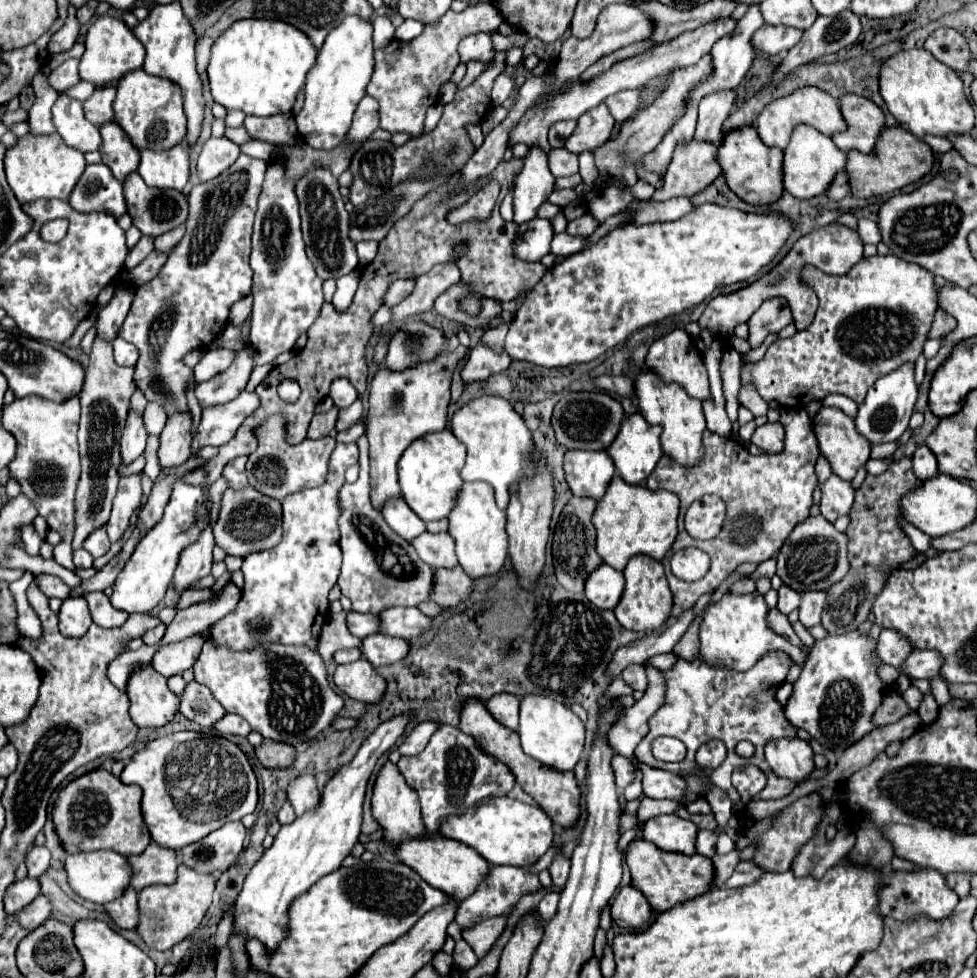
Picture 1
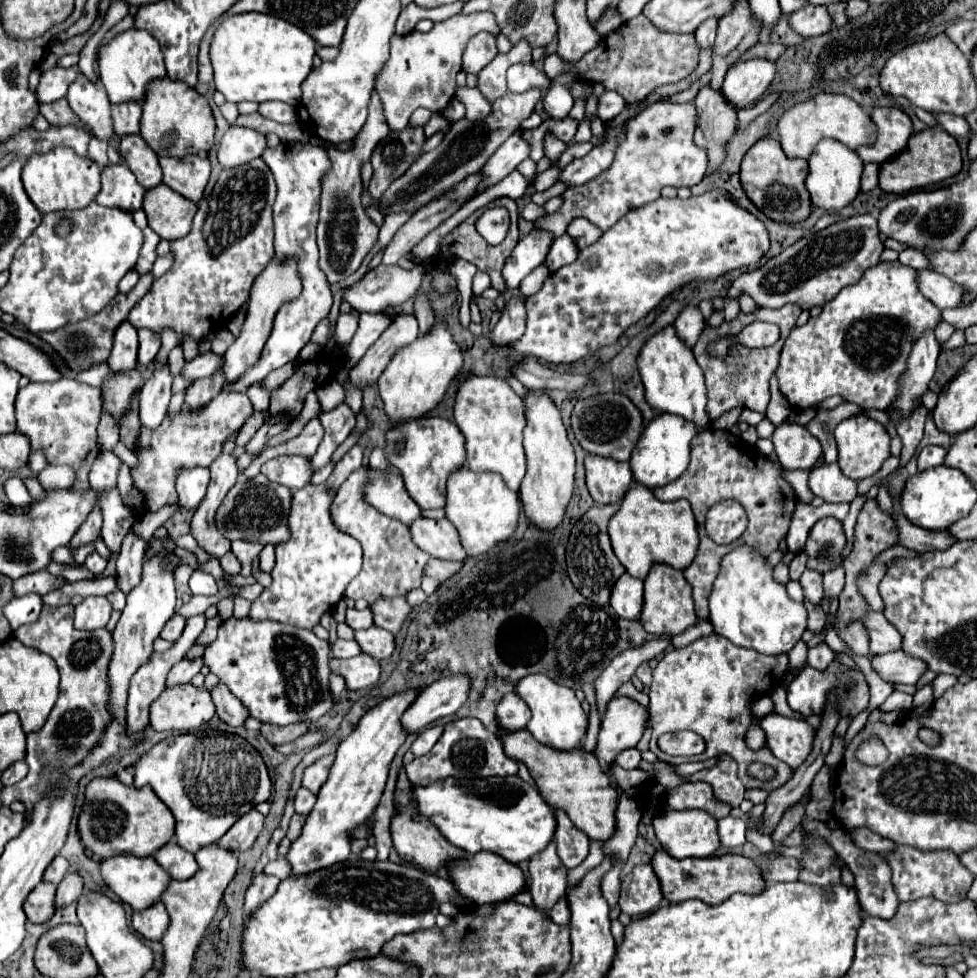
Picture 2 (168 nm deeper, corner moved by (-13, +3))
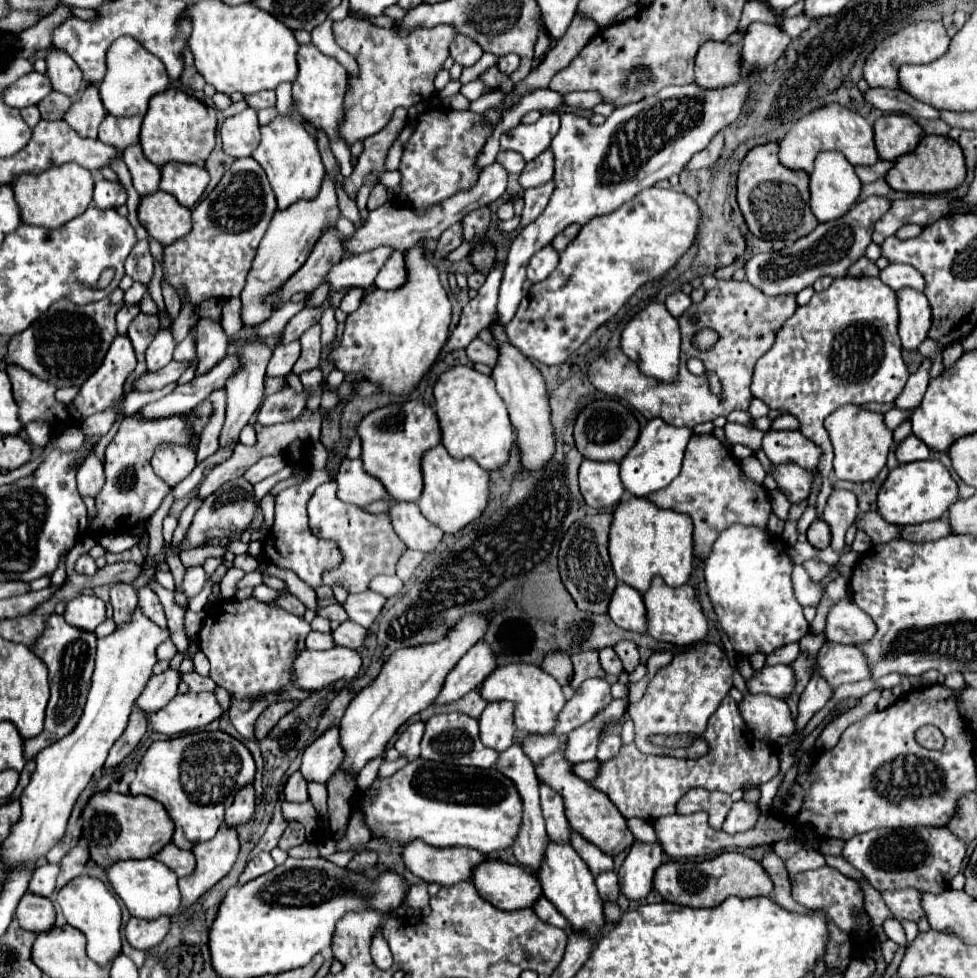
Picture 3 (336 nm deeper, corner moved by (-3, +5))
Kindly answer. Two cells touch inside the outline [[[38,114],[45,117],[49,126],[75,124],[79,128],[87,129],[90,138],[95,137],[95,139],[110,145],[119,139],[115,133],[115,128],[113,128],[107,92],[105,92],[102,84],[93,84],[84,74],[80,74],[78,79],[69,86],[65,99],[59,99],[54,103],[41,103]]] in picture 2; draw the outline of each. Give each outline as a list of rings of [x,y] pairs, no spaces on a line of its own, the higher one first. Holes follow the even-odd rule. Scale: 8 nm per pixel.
[[[80,74],[69,86],[65,99],[90,133],[90,138],[95,137],[110,145],[119,139],[112,124],[109,98],[102,84],[93,84],[86,75]]]
[[[59,99],[54,103],[41,103],[38,114],[45,117],[49,126],[75,124],[79,128],[84,128],[83,124],[79,122],[79,118],[73,114],[66,99]]]

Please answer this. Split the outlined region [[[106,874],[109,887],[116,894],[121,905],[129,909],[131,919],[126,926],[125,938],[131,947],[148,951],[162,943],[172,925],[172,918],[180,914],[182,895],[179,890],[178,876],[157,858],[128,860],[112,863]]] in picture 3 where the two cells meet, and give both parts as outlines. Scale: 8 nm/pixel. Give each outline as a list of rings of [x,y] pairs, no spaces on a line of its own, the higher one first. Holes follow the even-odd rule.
[[[157,858],[128,860],[112,863],[106,874],[109,887],[116,894],[121,905],[129,909],[132,917],[153,921],[166,916],[175,918],[180,914],[182,895],[179,890],[178,876]]]
[[[131,916],[128,921],[123,929],[129,945],[146,952],[148,949],[162,943],[172,925],[172,918],[166,916],[159,917],[153,921]]]

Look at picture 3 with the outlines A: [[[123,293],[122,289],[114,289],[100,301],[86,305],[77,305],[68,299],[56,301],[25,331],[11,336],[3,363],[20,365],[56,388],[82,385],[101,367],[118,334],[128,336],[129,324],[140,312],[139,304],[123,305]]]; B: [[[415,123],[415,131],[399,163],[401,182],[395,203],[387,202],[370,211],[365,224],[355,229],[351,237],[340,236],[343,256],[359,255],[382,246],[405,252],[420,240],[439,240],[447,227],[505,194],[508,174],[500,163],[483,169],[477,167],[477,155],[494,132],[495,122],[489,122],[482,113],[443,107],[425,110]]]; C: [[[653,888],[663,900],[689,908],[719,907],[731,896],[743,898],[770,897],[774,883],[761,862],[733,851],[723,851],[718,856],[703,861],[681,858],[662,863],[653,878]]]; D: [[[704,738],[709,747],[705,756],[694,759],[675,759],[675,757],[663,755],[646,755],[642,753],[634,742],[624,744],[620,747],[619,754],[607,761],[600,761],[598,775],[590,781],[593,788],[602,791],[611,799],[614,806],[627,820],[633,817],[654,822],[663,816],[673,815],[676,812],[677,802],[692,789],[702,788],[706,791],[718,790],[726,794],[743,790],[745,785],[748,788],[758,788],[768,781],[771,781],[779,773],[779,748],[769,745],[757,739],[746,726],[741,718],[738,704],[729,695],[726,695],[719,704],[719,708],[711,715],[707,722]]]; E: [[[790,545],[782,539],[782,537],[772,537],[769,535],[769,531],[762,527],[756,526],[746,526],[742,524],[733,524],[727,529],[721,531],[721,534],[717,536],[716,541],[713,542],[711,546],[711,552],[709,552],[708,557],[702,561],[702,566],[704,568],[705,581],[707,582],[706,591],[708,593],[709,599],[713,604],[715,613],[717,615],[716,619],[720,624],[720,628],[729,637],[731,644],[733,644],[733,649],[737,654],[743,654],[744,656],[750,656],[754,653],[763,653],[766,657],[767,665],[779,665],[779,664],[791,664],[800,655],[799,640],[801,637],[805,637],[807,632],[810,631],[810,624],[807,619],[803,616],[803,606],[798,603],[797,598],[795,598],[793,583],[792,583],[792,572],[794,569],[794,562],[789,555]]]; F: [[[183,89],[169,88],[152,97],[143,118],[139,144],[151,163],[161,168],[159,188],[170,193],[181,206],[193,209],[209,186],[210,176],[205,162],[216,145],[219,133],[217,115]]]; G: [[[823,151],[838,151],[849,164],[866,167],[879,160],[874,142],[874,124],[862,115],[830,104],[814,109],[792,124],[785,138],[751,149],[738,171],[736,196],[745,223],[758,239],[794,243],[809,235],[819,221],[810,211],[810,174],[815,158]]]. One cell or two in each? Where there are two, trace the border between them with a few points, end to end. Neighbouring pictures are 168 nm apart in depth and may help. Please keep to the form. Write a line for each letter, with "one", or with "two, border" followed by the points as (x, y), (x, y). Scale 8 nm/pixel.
A: two, border (124, 306), (115, 314), (115, 326), (118, 333)
B: two, border (482, 169), (471, 187), (458, 190), (426, 210), (414, 210), (395, 203)
C: one
D: one
E: two, border (798, 642), (788, 642), (766, 655)
F: two, border (203, 166), (180, 161), (169, 161), (161, 168)
G: two, border (779, 141), (778, 159), (789, 168), (803, 170), (809, 174)

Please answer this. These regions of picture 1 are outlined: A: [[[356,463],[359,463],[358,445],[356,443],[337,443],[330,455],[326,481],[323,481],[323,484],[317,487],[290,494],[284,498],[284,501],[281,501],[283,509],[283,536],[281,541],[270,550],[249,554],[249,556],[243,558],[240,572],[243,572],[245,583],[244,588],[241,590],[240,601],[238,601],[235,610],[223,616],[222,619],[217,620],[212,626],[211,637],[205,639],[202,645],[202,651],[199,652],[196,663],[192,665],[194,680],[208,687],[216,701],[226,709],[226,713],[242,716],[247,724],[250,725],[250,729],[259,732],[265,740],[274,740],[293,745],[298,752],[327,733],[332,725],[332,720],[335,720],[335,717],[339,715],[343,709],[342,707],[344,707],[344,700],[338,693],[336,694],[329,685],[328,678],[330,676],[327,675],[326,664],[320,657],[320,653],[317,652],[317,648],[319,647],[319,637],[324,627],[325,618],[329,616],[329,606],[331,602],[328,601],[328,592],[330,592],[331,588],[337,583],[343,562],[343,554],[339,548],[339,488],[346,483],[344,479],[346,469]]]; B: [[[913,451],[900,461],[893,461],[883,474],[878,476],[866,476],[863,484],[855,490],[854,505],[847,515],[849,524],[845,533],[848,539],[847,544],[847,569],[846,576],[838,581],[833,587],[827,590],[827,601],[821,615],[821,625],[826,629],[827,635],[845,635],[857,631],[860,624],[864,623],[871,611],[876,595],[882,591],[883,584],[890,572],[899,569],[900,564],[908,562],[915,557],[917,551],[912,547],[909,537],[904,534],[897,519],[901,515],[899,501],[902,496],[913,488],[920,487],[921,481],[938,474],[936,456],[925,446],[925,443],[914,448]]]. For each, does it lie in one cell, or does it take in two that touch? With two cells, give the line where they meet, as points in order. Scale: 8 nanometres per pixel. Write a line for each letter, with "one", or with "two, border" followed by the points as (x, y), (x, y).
A: two, border (209, 638), (235, 650), (250, 648), (255, 643), (265, 640), (305, 644), (316, 650)
B: two, border (910, 455), (912, 471), (920, 481)

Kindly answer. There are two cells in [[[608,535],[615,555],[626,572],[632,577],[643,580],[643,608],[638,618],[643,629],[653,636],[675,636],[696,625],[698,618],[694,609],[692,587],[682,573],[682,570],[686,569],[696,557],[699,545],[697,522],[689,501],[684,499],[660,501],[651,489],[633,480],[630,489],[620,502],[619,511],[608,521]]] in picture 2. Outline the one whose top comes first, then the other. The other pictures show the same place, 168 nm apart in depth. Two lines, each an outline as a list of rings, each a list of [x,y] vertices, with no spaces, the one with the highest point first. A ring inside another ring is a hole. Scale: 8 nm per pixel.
[[[633,480],[620,502],[620,508],[608,521],[608,535],[616,557],[632,577],[644,580],[651,565],[664,563],[684,570],[696,557],[699,545],[697,522],[689,501],[660,501],[651,489]]]
[[[655,563],[651,565],[643,584],[643,608],[638,619],[647,633],[653,636],[675,636],[698,623],[692,587],[685,579],[682,570],[674,569],[664,563]]]

